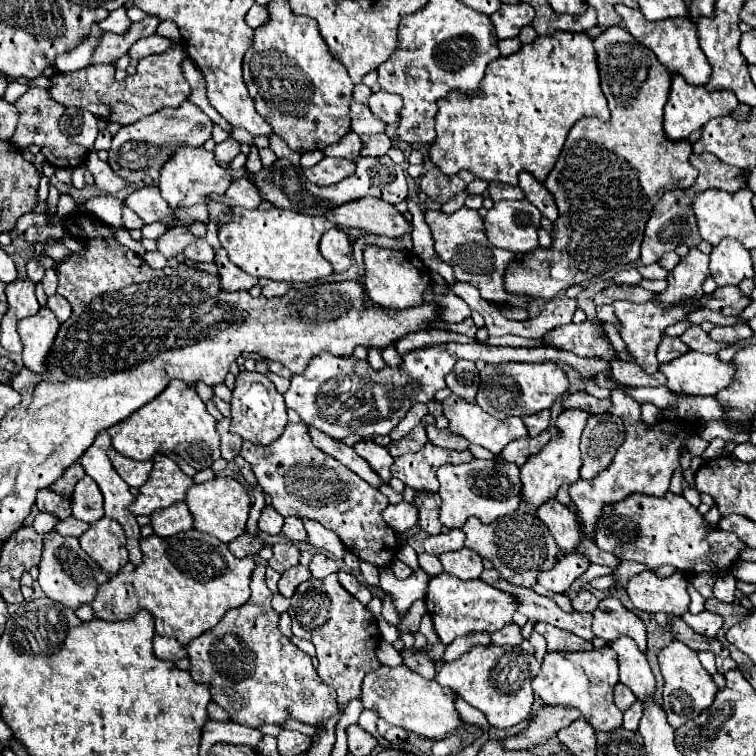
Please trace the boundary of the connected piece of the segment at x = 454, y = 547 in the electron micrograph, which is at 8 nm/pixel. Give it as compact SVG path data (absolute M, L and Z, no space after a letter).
M450 529L448 533L440 533L436 537L428 537L424 541L424 547L426 547L426 553L430 555L442 555L446 551L458 551L464 547L464 531L462 529Z

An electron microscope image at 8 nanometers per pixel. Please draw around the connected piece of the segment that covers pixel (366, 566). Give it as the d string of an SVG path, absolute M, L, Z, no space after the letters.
M360 561L360 571L362 571L362 575L370 587L378 587L378 569L374 569L370 563Z

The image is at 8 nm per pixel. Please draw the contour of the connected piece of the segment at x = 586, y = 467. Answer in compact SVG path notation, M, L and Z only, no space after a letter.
M596 415L588 419L584 433L582 433L582 479L592 479L604 467L608 467L614 459L616 449L624 443L624 421L620 417L604 417L598 419Z

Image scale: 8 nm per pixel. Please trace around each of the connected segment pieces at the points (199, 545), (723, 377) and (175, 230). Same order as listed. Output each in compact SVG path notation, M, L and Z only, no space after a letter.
M190 529L186 533L178 533L174 537L158 537L150 535L148 539L140 541L144 559L132 573L118 573L108 583L100 585L96 591L96 599L92 601L94 617L100 617L104 621L124 621L132 617L138 609L148 609L156 621L156 633L154 633L154 653L158 659L166 661L178 661L188 655L186 647L188 643L202 635L204 631L218 625L218 621L224 617L228 609L240 607L250 597L250 575L254 571L254 559L234 557L228 547L218 541L216 537L208 533L200 533L196 529Z
M688 351L672 363L660 365L660 371L668 379L668 389L688 395L716 395L732 383L736 367L732 361L722 361L718 355L706 355Z
M172 227L162 237L158 237L156 243L158 243L158 251L166 259L170 259L170 257L180 255L184 251L184 247L192 241L196 241L196 237L186 227Z

